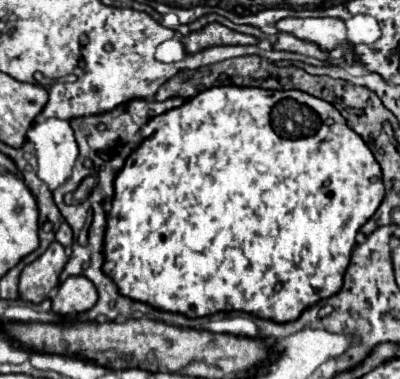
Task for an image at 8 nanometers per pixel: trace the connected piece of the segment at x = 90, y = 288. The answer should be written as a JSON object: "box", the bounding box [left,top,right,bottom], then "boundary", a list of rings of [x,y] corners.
{"box":[52,276,98,314],"boundary":[[[70,276],[60,286],[56,296],[52,298],[52,310],[56,314],[70,312],[86,312],[98,300],[98,292],[94,284],[86,276]]]}

